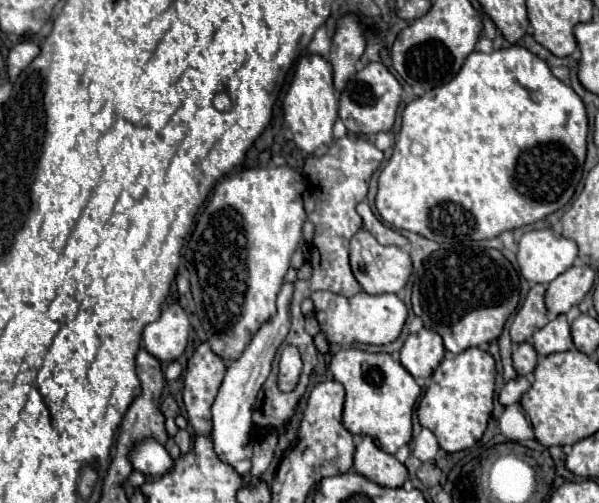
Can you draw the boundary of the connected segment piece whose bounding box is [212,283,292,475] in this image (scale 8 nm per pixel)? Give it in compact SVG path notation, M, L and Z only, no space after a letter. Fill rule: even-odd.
M284 283L278 299L276 299L276 313L264 323L258 333L250 339L250 343L244 347L242 355L228 365L226 377L220 385L218 397L212 405L212 439L214 449L218 457L226 463L230 463L240 475L250 471L250 457L252 457L252 407L256 403L258 391L262 389L266 377L272 369L272 359L276 355L276 349L286 339L290 329L290 301L292 301L292 283Z

